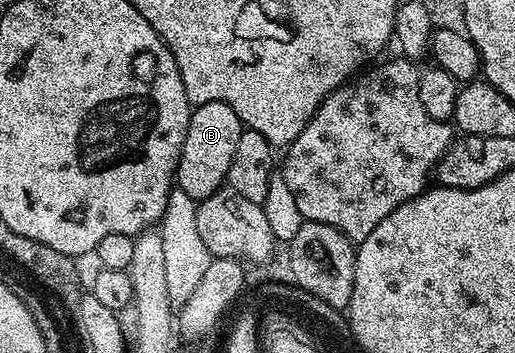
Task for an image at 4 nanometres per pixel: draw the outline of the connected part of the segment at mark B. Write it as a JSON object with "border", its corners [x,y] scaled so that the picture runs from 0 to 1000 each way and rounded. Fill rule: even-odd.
{"border":[[[404,286],[377,303],[369,317],[357,411],[346,448],[344,538],[365,547],[365,558],[381,569],[402,564],[412,547],[433,538],[435,521],[447,504],[450,445],[458,436],[458,411],[472,368],[466,331],[458,331],[450,297],[435,286]]]}

